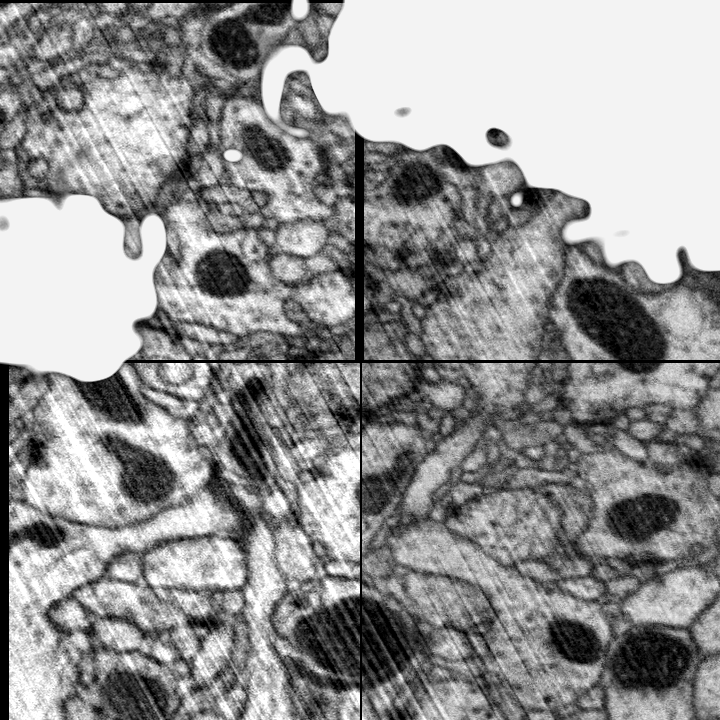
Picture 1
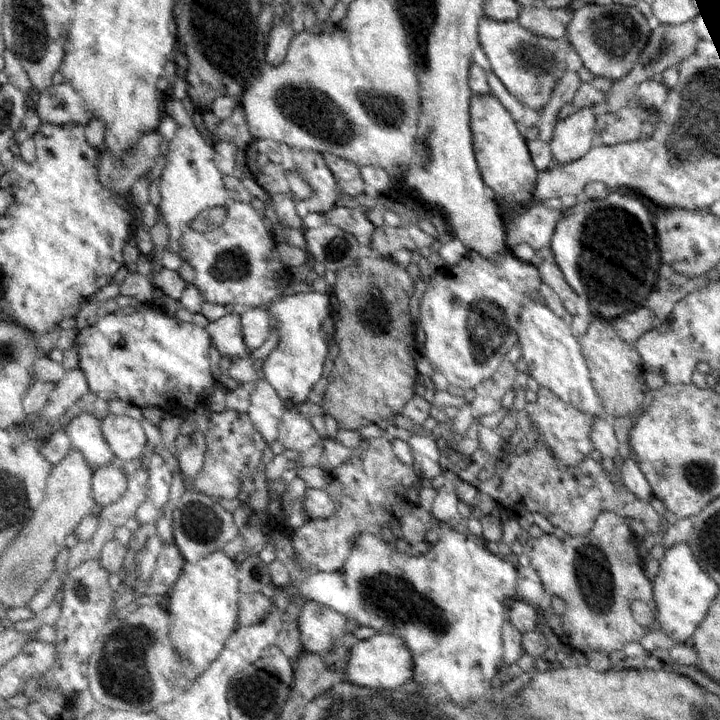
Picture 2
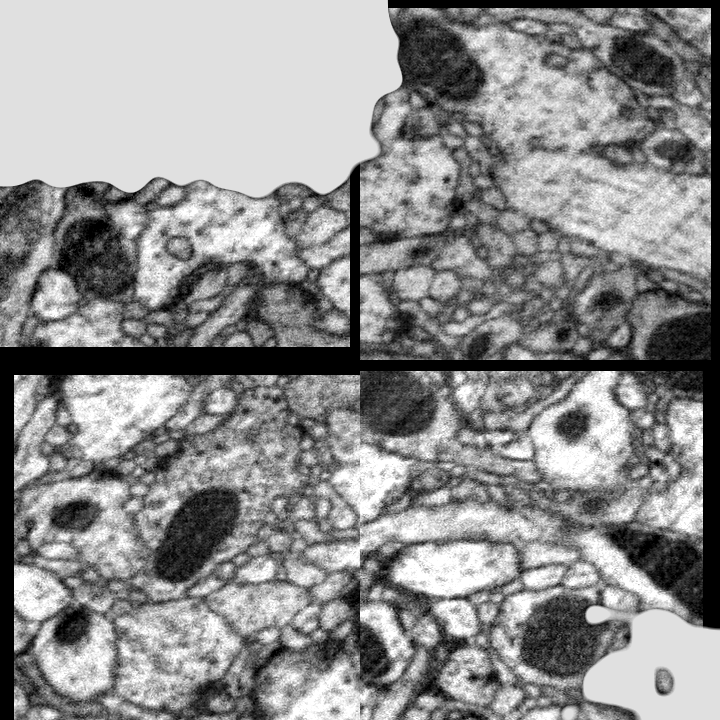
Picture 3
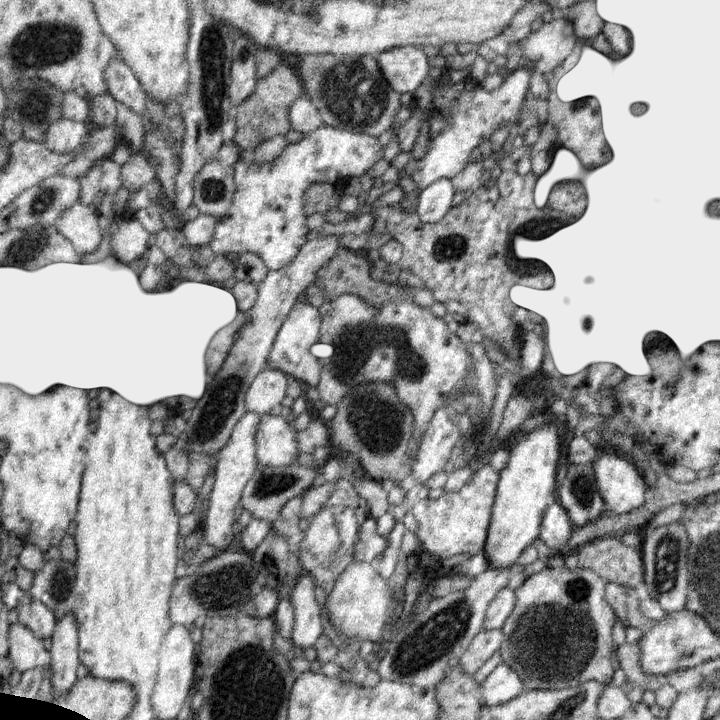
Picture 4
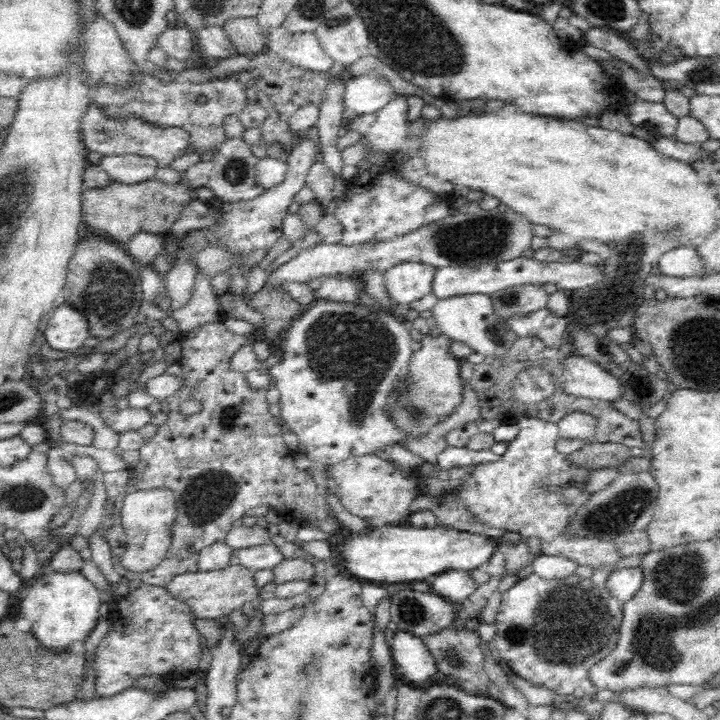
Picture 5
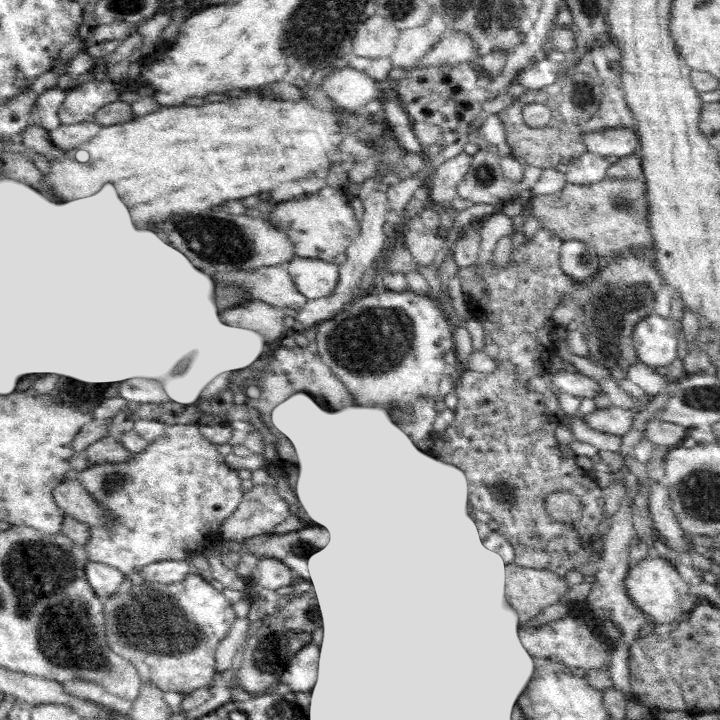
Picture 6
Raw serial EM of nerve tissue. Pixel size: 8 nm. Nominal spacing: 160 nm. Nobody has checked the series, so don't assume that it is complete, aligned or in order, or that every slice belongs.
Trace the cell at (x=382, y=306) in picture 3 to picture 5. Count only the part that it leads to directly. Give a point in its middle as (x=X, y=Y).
(x=343, y=290)

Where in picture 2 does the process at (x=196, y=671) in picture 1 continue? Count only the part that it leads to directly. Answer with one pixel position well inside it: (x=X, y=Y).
(x=574, y=136)

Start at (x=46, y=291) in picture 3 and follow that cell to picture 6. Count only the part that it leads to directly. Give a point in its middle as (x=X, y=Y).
(x=655, y=342)

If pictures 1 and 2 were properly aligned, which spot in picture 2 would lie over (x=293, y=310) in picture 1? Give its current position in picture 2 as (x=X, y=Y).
(x=291, y=321)

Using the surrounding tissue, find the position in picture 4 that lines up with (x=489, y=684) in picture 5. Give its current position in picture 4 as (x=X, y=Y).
(x=633, y=575)

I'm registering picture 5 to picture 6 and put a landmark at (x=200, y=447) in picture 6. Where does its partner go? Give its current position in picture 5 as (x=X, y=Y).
(x=519, y=447)

